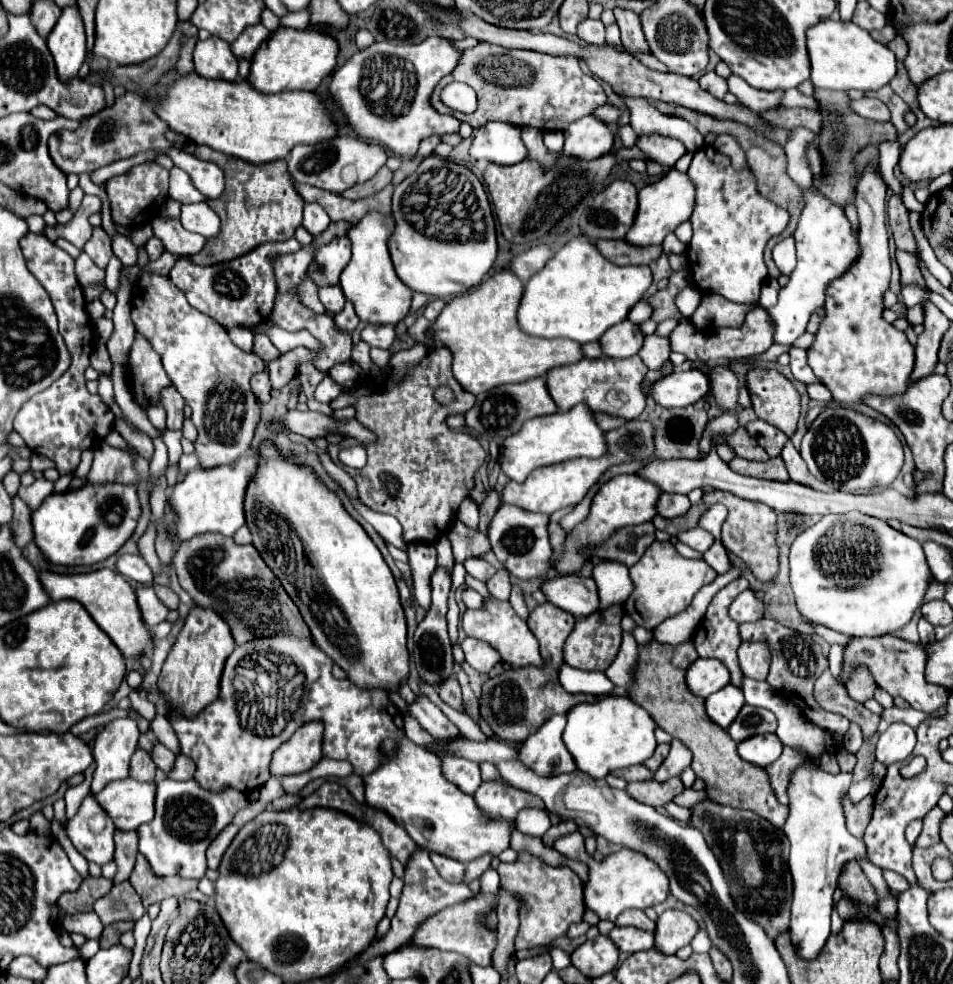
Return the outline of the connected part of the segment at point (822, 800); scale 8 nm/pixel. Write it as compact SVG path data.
M803 752L799 754L811 762L799 766L791 778L789 818L783 828L785 836L791 842L789 870L793 876L793 906L789 932L797 954L805 960L813 960L827 942L827 936L831 934L833 892L837 888L837 876L841 872L841 866L847 860L855 858L867 860L867 848L863 848L863 842L859 838L849 834L841 806L841 800L849 790L853 776L845 772L823 772L815 766L813 758Z

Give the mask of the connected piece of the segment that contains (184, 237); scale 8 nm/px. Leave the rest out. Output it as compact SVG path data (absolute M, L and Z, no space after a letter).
M153 218L151 220L151 228L153 228L153 234L165 244L165 250L173 252L173 254L197 254L203 250L203 244L205 240L197 240L197 234L191 234L187 232L181 224L179 224L179 218Z

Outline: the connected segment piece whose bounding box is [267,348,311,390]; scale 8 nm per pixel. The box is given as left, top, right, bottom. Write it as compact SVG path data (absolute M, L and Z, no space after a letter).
M301 348L301 352L287 352L281 358L269 362L267 372L269 372L273 388L279 390L279 388L287 386L291 382L291 378L295 376L297 364L307 362L307 360L311 360L311 356L309 356L309 352L305 352L305 348Z

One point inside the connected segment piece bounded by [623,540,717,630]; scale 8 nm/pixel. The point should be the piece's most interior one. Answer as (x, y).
(665, 583)

